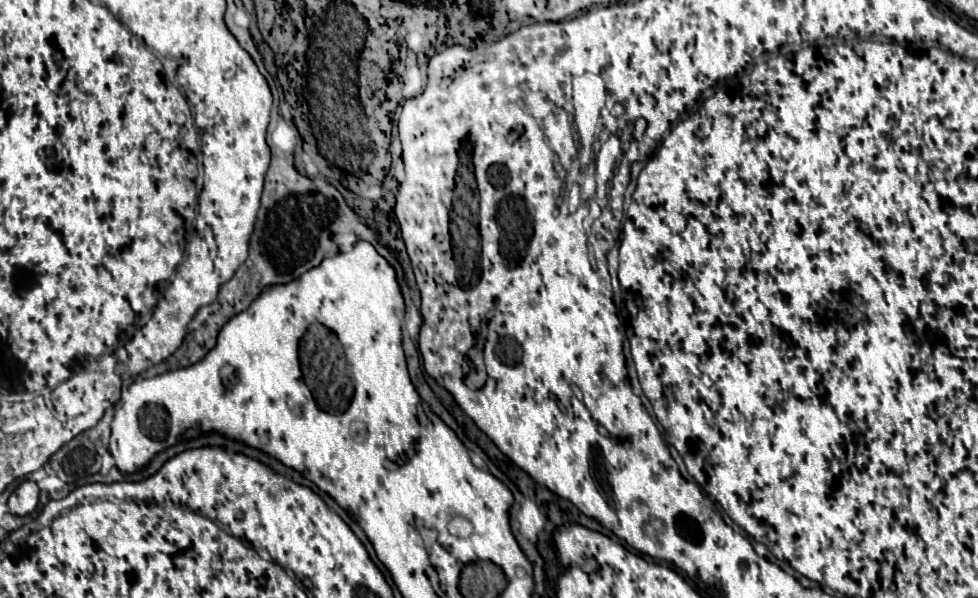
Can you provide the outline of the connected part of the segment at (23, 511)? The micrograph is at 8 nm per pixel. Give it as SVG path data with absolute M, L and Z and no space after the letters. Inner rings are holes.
M24 481L8 499L10 513L14 515L28 515L38 505L38 485L34 481Z

